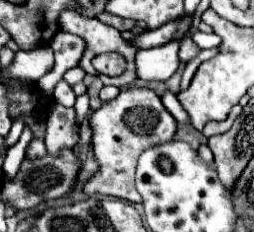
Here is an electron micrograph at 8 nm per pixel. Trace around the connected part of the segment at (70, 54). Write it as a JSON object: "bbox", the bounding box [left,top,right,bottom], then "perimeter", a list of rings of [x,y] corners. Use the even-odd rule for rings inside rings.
{"bbox":[39,31,85,97],"perimeter":[[[57,31],[51,41],[49,41],[49,47],[55,51],[55,67],[43,75],[39,79],[39,89],[43,91],[45,97],[51,97],[53,95],[53,89],[55,89],[55,81],[59,81],[65,71],[73,69],[79,65],[81,57],[83,57],[83,49],[85,49],[85,43],[83,39],[79,39],[77,35],[71,35],[71,33],[65,33],[65,31]]]}

